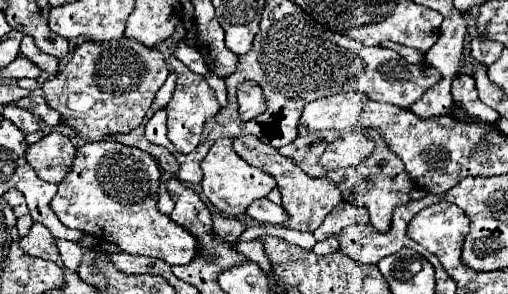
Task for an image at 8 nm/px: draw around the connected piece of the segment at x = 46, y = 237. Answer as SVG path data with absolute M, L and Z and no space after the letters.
M37 222L31 226L29 234L21 238L21 248L29 256L39 256L39 258L45 258L45 260L53 260L57 266L63 268L63 262L61 262L61 256L59 256L53 234L49 234L49 230L45 226L37 224Z

